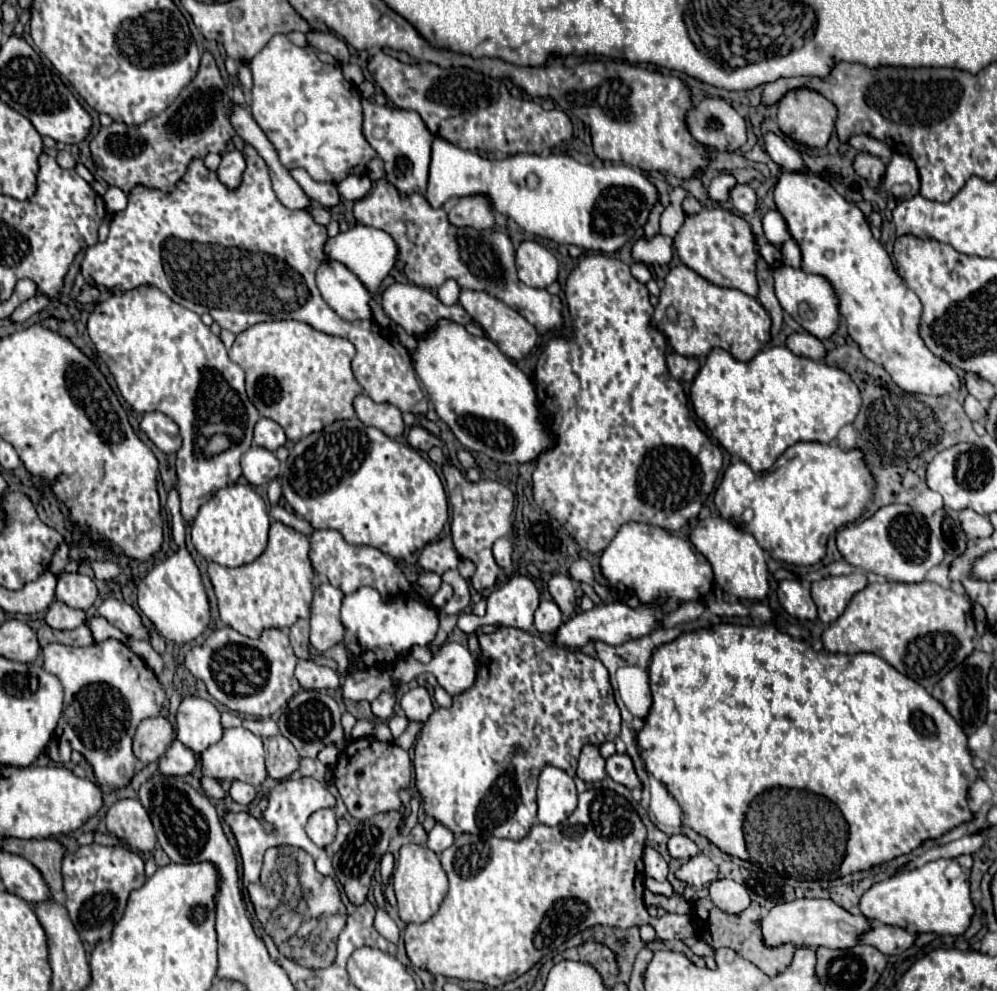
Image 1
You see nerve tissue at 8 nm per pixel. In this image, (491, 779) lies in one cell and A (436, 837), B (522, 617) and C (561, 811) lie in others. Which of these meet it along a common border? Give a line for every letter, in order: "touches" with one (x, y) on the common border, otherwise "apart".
A: touches (446, 827)
B: touches (516, 627)
C: touches (537, 784)

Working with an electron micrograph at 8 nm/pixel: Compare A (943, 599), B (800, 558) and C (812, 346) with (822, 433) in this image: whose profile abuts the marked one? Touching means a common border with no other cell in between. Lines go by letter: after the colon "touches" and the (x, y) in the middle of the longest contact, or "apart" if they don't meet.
A: apart
B: touches (781, 455)
C: touches (801, 355)

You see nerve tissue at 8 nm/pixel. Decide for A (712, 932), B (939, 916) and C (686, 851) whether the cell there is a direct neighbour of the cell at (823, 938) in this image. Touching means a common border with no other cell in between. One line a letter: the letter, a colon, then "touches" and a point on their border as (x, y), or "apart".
A: touches (764, 941)
B: touches (865, 915)
C: apart

